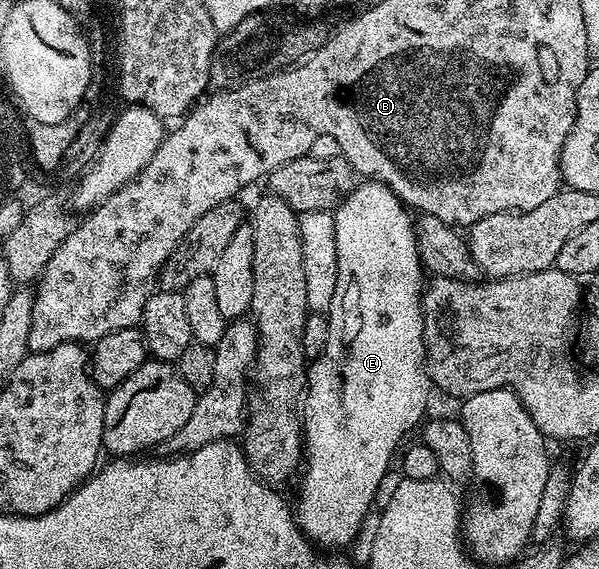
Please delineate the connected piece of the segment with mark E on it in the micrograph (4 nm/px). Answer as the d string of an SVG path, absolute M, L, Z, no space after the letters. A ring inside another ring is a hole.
M359 182L351 189L342 204L334 209L335 241L337 242L337 290L333 290L333 302L327 316L329 338L325 350L320 356L310 361L307 370L305 399L302 401L301 419L303 421L303 438L305 441L305 463L301 468L303 481L299 484L299 501L294 501L295 523L312 544L323 550L343 550L346 544L355 540L355 535L363 528L363 519L391 468L391 459L396 459L397 449L404 443L403 435L420 427L421 421L428 415L427 399L433 393L430 376L427 375L427 347L423 341L423 290L425 287L425 269L419 250L417 224L412 213L402 200L396 198L393 190L378 182Z

